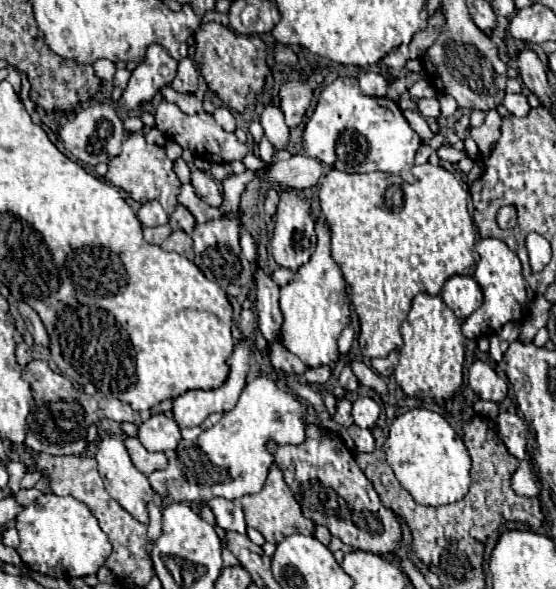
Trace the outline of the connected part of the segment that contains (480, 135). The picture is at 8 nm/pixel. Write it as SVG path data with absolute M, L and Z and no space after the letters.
M492 109L492 111L488 111L486 121L480 127L470 129L470 137L476 141L476 145L484 157L488 157L492 147L496 145L496 141L500 137L500 125L502 125L502 117Z

